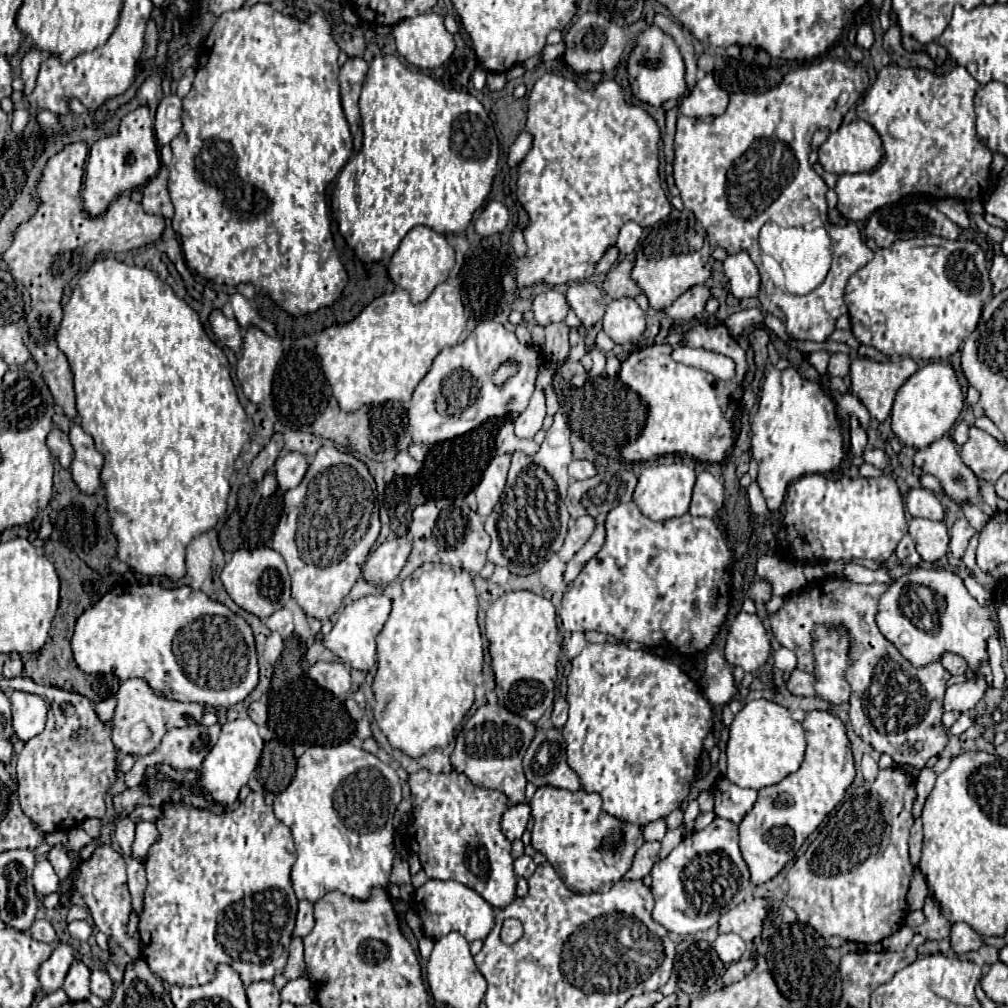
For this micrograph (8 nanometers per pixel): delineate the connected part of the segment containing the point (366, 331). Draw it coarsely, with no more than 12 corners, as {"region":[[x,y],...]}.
{"region":[[405,289],[325,327],[315,349],[339,407],[409,401],[461,341],[461,293]]}

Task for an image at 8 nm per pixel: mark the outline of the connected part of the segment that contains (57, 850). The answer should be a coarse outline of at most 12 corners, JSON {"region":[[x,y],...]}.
{"region":[[61,845],[49,851],[59,879],[65,879],[71,871],[71,859]]}

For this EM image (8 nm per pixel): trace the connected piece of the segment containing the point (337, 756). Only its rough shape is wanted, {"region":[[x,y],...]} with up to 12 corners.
{"region":[[309,747],[275,817],[297,899],[367,899],[395,857],[393,767]]}

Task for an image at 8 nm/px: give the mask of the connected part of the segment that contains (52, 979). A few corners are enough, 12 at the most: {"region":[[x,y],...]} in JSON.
{"region":[[61,943],[39,969],[45,995],[57,991],[73,961],[71,945]]}

